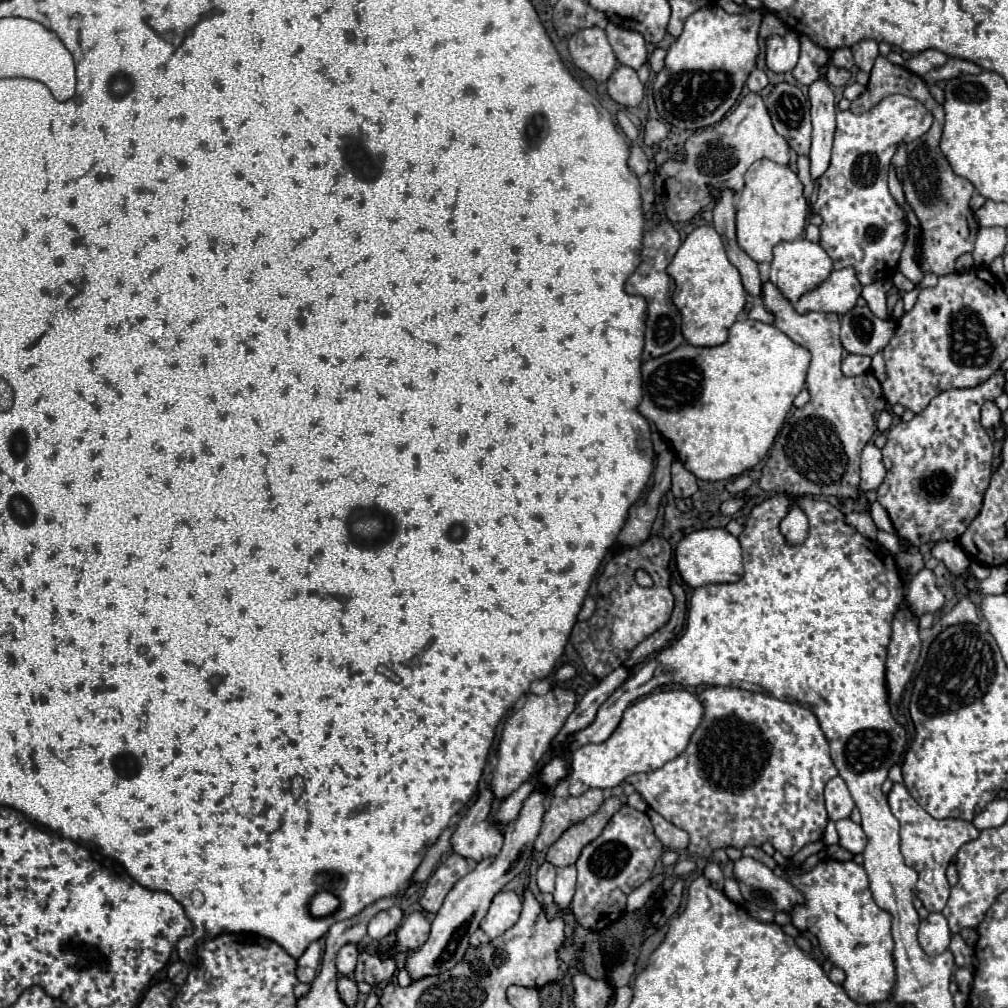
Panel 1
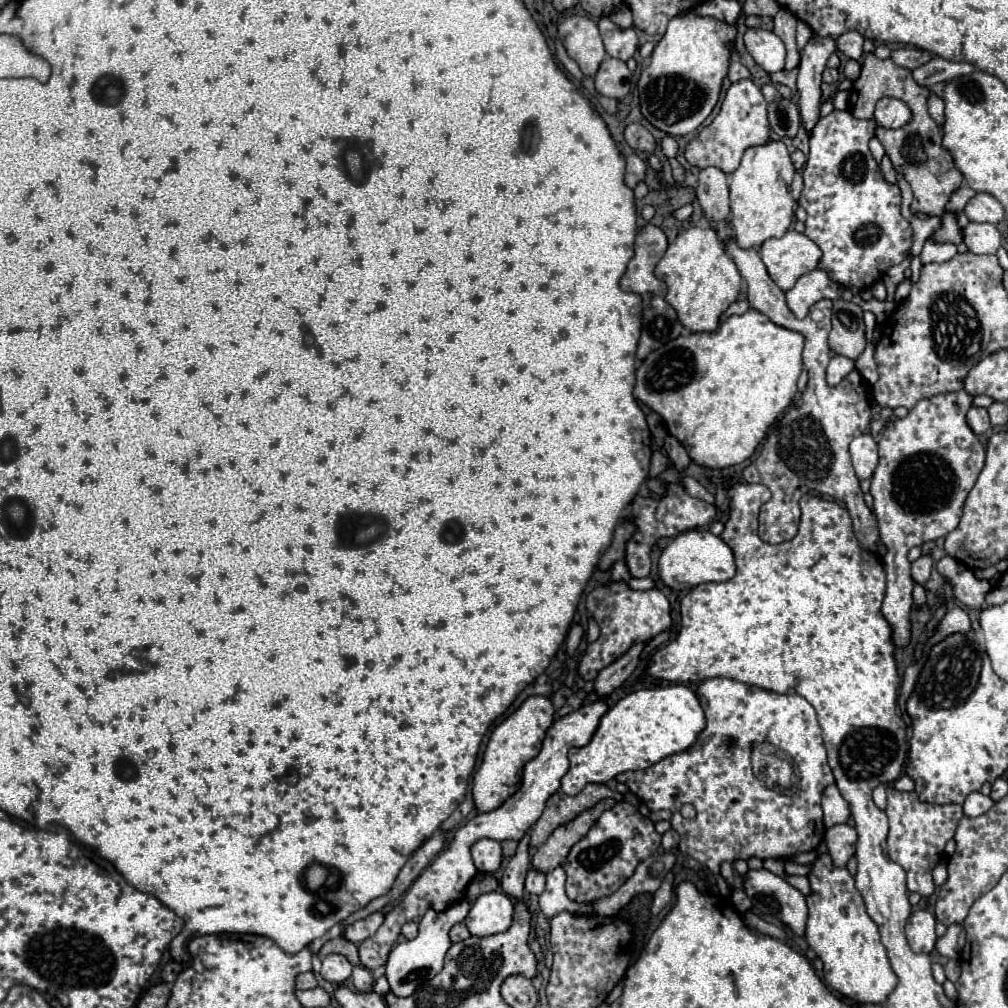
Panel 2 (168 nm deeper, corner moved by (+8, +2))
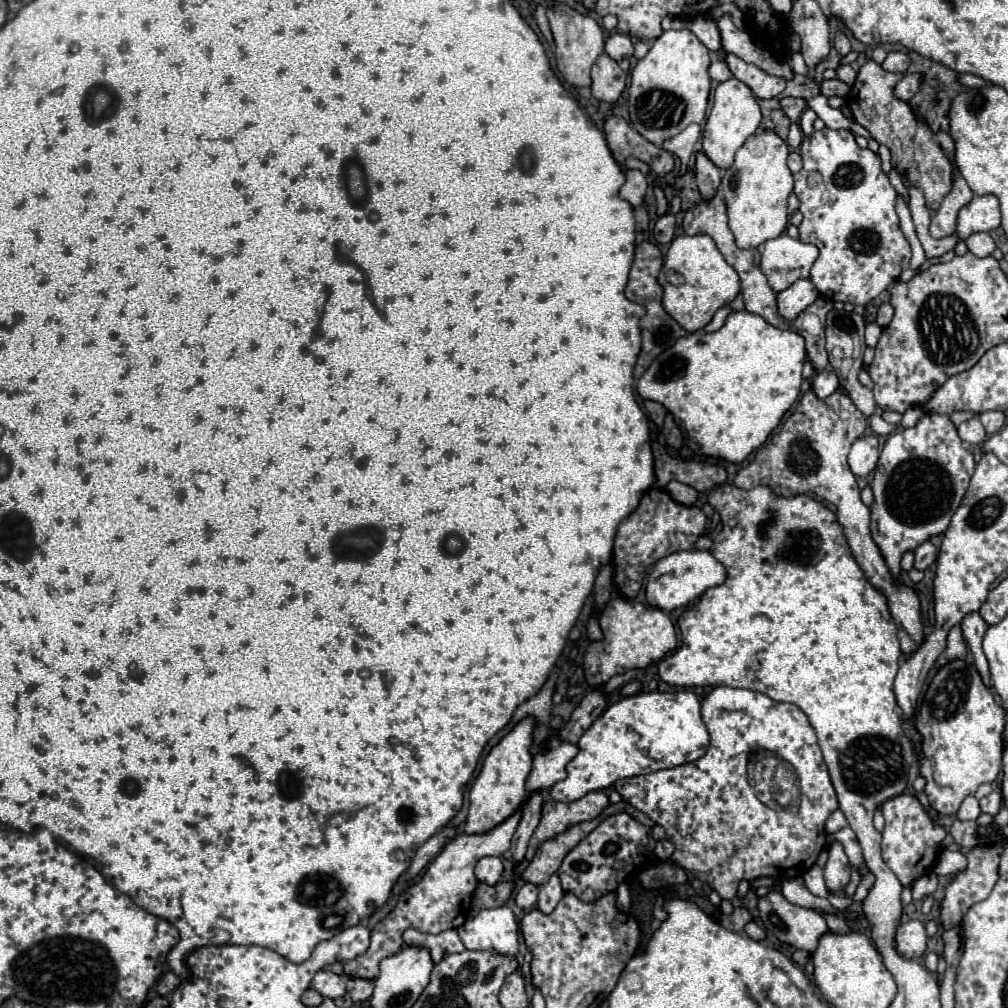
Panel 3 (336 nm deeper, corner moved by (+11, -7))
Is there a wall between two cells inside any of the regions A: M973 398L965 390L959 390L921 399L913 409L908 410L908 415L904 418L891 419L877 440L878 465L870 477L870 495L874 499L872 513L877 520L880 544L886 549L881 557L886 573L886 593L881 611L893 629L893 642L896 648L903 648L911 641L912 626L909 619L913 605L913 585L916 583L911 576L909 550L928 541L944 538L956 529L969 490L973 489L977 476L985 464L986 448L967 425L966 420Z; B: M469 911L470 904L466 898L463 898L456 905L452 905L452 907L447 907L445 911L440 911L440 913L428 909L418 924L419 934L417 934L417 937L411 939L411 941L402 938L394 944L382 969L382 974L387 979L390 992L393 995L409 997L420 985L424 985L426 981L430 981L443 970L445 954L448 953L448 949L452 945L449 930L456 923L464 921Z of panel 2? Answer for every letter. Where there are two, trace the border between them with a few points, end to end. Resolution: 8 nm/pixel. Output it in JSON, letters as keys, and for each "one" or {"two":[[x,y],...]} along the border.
{"A":"one","B":"one"}

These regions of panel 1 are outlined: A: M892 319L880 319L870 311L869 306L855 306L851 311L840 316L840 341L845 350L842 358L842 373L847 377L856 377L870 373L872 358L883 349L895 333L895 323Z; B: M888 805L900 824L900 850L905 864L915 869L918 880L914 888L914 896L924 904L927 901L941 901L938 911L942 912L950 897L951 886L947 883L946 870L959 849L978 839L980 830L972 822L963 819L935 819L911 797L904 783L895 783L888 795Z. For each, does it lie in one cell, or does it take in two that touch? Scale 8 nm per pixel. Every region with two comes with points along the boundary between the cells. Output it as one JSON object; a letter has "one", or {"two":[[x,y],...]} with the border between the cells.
{"A":{"two":[[845,354],[867,354],[872,357]]},"B":"one"}

